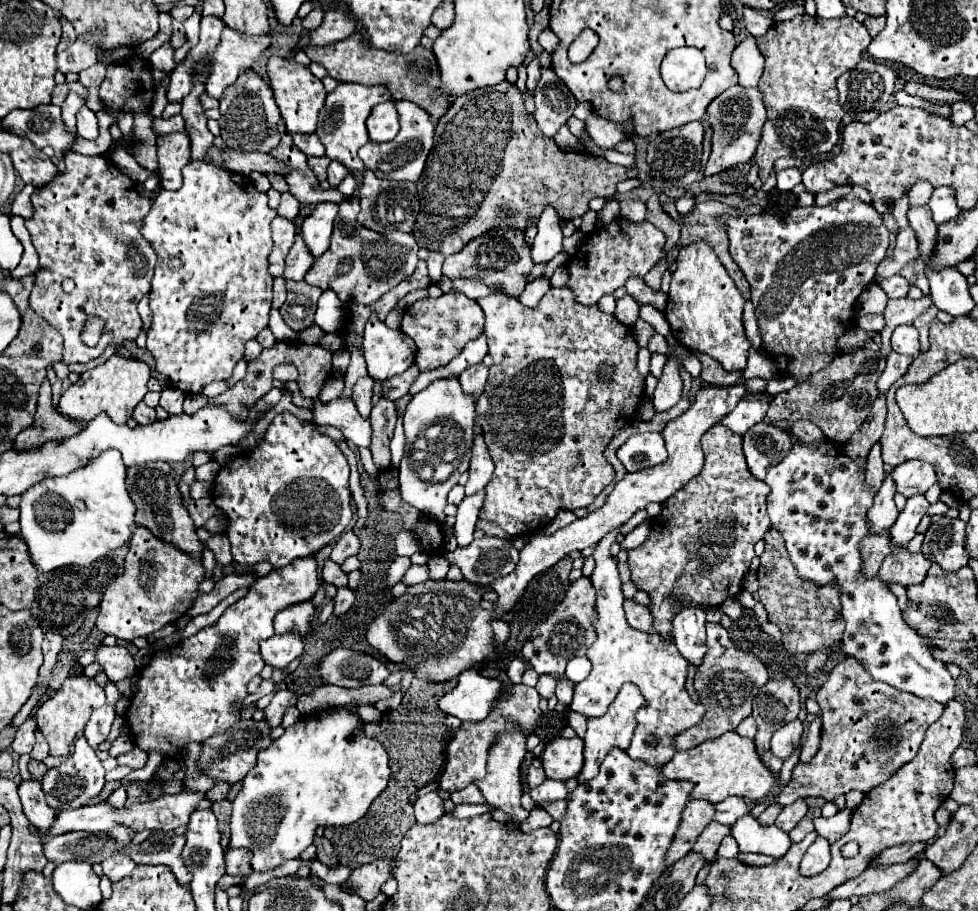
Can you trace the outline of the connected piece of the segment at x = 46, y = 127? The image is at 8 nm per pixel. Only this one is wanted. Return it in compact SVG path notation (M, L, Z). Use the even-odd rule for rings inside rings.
M46 104L34 110L12 110L6 118L2 118L2 126L10 128L16 134L22 134L38 148L52 146L54 152L70 150L78 134L70 134L66 126L62 126L62 112L60 106Z

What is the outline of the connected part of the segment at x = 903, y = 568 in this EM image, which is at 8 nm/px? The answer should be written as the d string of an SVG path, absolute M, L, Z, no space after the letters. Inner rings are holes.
M894 546L884 558L878 576L890 584L900 582L902 586L920 584L930 568L930 560L922 552L908 552L906 546Z

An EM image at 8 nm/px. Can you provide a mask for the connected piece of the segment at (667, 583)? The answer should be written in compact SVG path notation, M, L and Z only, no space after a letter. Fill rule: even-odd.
M716 424L702 436L702 450L706 458L702 472L662 504L662 512L650 520L652 532L648 540L628 552L632 580L640 590L646 590L652 596L650 610L654 614L654 630L662 636L670 636L670 618L678 610L672 604L674 598L680 598L682 606L700 608L720 606L722 602L736 598L742 590L744 574L750 570L754 544L770 528L770 518L766 514L766 496L770 488L750 474L742 454L742 436Z

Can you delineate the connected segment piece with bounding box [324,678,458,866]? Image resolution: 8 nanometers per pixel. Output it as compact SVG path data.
M414 678L406 696L402 698L402 704L396 710L384 712L378 724L362 726L362 732L368 738L380 740L382 746L386 746L386 752L390 754L392 774L390 786L386 786L386 790L372 802L370 810L358 822L350 826L330 826L324 830L324 836L332 842L334 850L338 852L340 864L360 866L380 856L398 854L402 836L416 822L412 808L416 792L430 782L438 782L444 770L444 748L448 740L448 728L442 720L446 714L436 708L436 702L442 694L456 686L456 680L458 678L452 678L450 682L422 682L422 678Z

